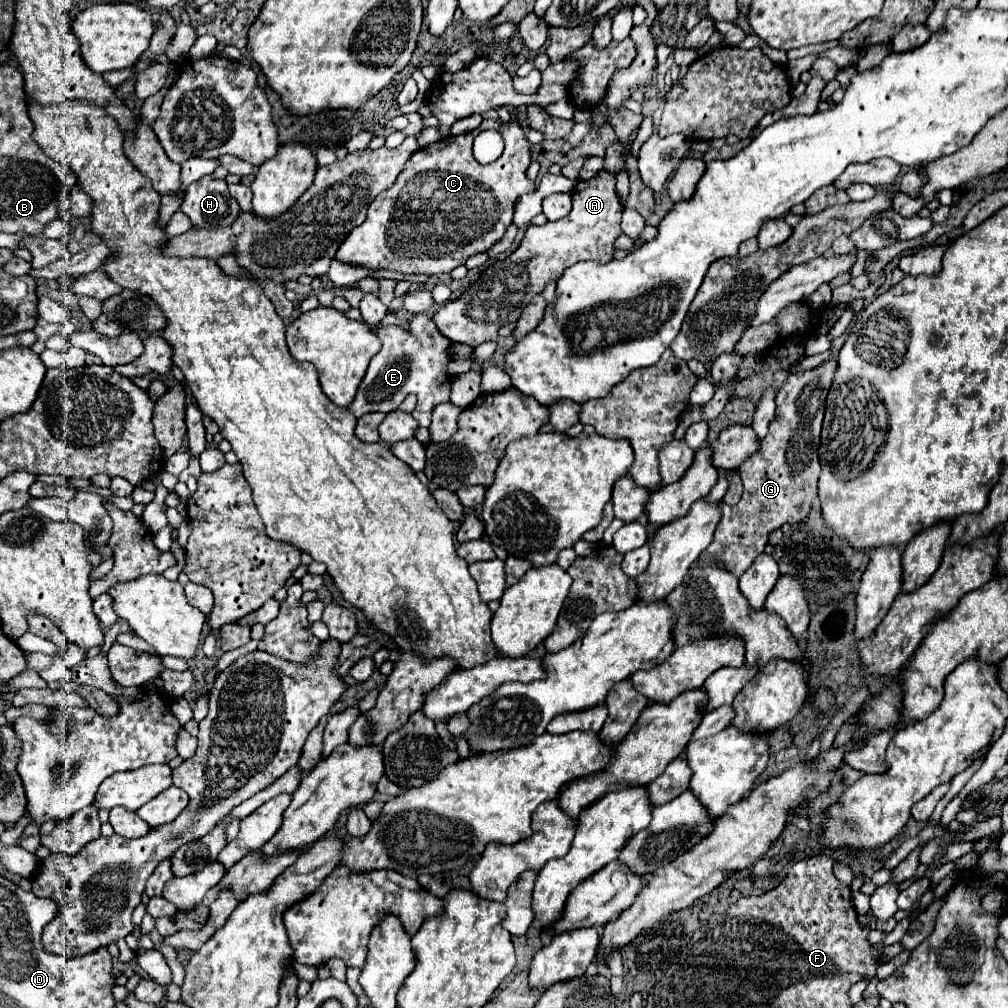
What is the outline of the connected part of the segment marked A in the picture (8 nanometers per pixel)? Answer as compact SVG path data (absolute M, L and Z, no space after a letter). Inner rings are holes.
M602 169L592 179L580 181L572 191L572 210L564 219L546 223L544 227L528 225L520 247L512 255L492 263L462 297L446 303L434 313L438 331L450 341L470 347L492 341L502 325L516 321L526 303L542 293L548 281L558 281L570 265L590 259L610 263L614 259L614 241L622 235L622 211L624 205L616 193L616 175Z

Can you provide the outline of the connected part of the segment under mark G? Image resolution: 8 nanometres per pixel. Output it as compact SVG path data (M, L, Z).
M836 359L824 361L814 369L788 375L776 395L776 417L770 423L768 435L762 439L758 453L748 457L738 473L744 483L742 499L736 505L722 503L722 519L714 531L714 541L702 551L698 563L722 563L732 575L740 577L754 559L764 553L768 535L784 523L798 525L812 509L816 499L816 483L820 477L820 427L826 409L826 395L836 373Z

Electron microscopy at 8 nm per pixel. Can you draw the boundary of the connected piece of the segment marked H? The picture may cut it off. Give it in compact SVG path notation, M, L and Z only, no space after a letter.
M210 175L194 181L186 189L186 199L182 201L180 211L190 217L194 229L226 227L240 215L238 201L230 197L226 181Z

